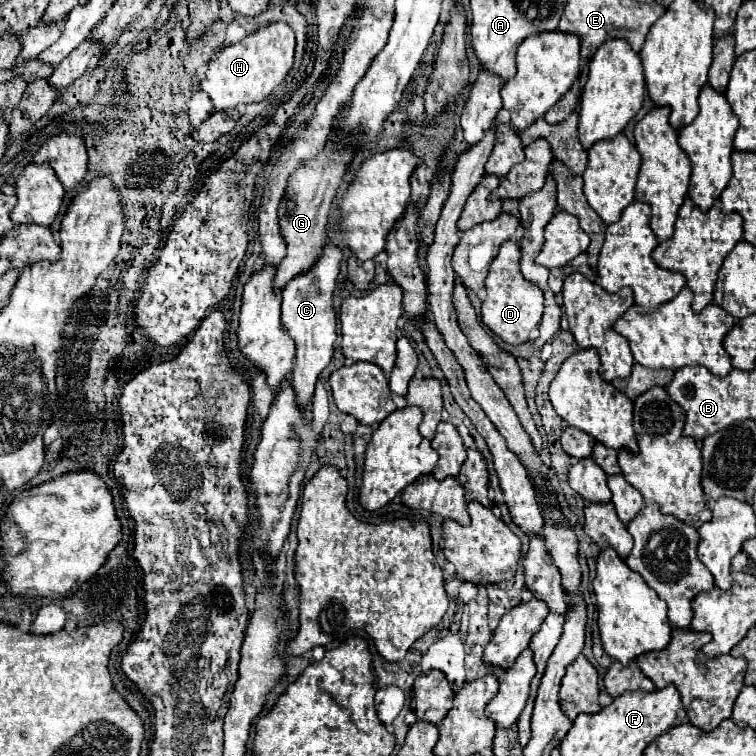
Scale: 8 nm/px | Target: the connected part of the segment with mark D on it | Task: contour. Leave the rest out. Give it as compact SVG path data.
M507 240L505 244L501 244L497 258L493 260L491 268L489 268L489 276L485 280L485 288L487 288L487 298L483 302L481 308L481 320L483 324L495 332L503 342L507 344L523 344L529 340L531 330L539 324L541 314L543 314L543 296L541 296L541 288L537 288L535 284L529 284L529 280L525 280L521 276L519 270L519 244Z

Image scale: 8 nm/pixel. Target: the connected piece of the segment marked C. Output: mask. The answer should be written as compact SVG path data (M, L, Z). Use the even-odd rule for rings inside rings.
M327 244L323 248L321 260L317 260L317 266L307 272L307 276L293 278L287 288L283 290L283 308L281 308L281 326L295 342L295 364L291 370L291 388L297 396L297 406L301 412L309 410L315 384L319 380L319 374L327 368L333 354L333 342L337 338L335 334L335 314L331 306L333 290L335 290L335 278L339 274L339 262L341 262L341 250L333 244Z

